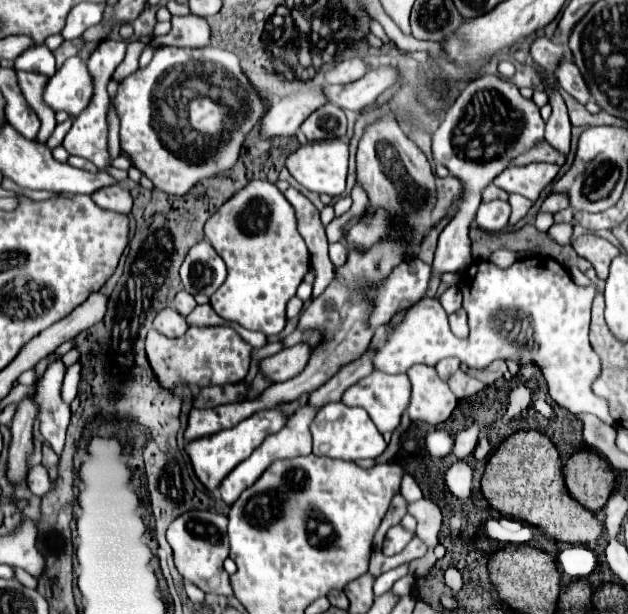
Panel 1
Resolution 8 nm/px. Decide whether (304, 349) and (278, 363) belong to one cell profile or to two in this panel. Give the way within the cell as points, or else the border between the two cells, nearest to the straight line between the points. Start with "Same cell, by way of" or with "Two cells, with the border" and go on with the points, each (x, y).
Same cell, by way of (288, 352)

